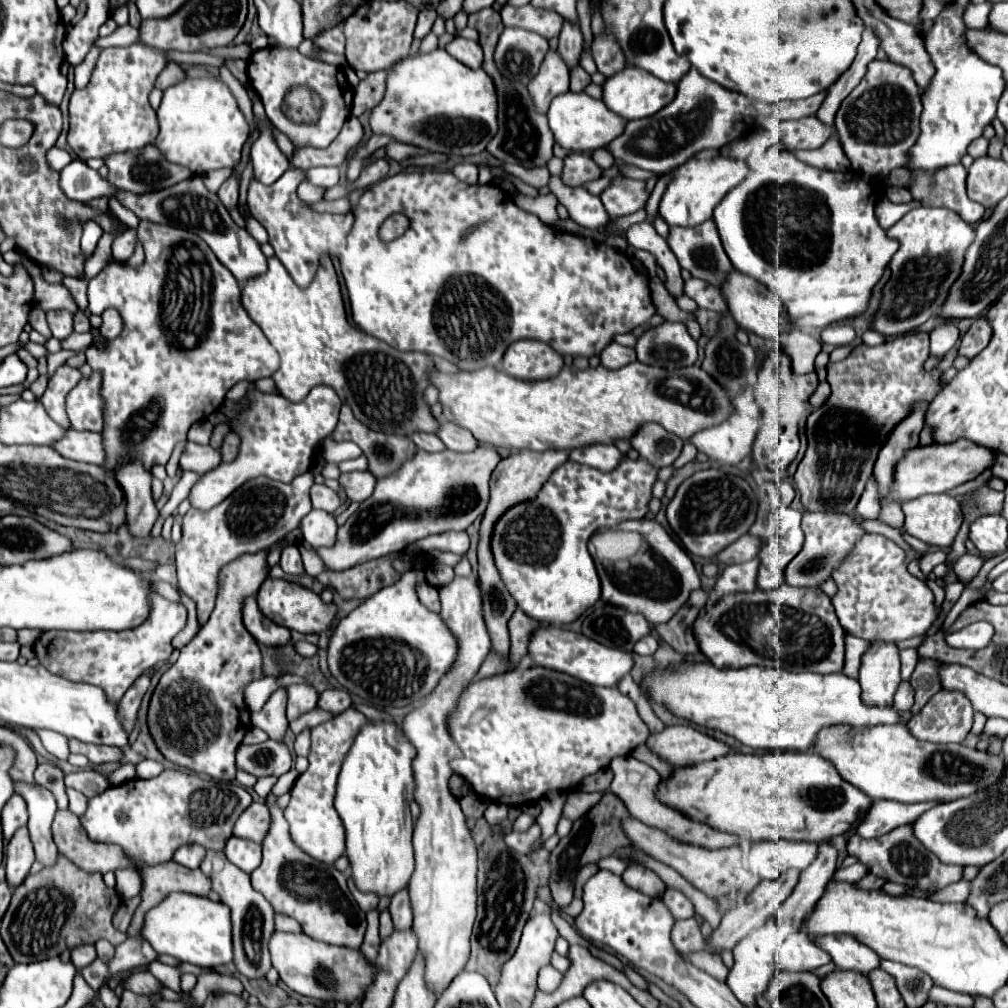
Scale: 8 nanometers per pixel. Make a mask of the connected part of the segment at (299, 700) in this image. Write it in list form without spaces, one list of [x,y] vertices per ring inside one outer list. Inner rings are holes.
[[[292,685],[288,687],[288,721],[298,719],[298,715],[304,715],[306,711],[312,711],[318,701],[318,691],[308,685]]]

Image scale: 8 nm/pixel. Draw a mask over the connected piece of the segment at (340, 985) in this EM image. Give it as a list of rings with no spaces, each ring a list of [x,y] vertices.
[[[274,931],[270,937],[270,957],[272,965],[278,971],[280,979],[300,995],[318,999],[322,1003],[346,1001],[348,1005],[366,993],[368,985],[374,979],[374,965],[370,965],[360,951],[348,947],[326,945],[316,939],[310,939],[304,933],[284,933]]]

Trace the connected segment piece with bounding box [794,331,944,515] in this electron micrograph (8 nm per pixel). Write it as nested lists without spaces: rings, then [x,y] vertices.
[[[918,331],[918,333],[910,333],[904,337],[884,341],[882,345],[876,345],[876,347],[862,343],[852,351],[848,359],[826,365],[830,395],[820,407],[814,407],[812,413],[808,415],[808,421],[806,421],[808,449],[794,475],[796,489],[802,495],[802,505],[808,511],[846,513],[846,515],[854,513],[864,493],[866,481],[872,475],[878,451],[882,449],[882,443],[886,441],[886,435],[890,435],[890,431],[902,419],[906,419],[910,411],[914,411],[916,403],[930,403],[944,387],[942,371],[938,369],[924,371],[922,365],[928,357],[930,357],[930,335]]]

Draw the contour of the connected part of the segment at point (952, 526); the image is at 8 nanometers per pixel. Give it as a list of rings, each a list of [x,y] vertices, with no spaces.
[[[922,495],[902,505],[906,515],[904,529],[934,547],[950,547],[958,535],[964,515],[950,495]]]

